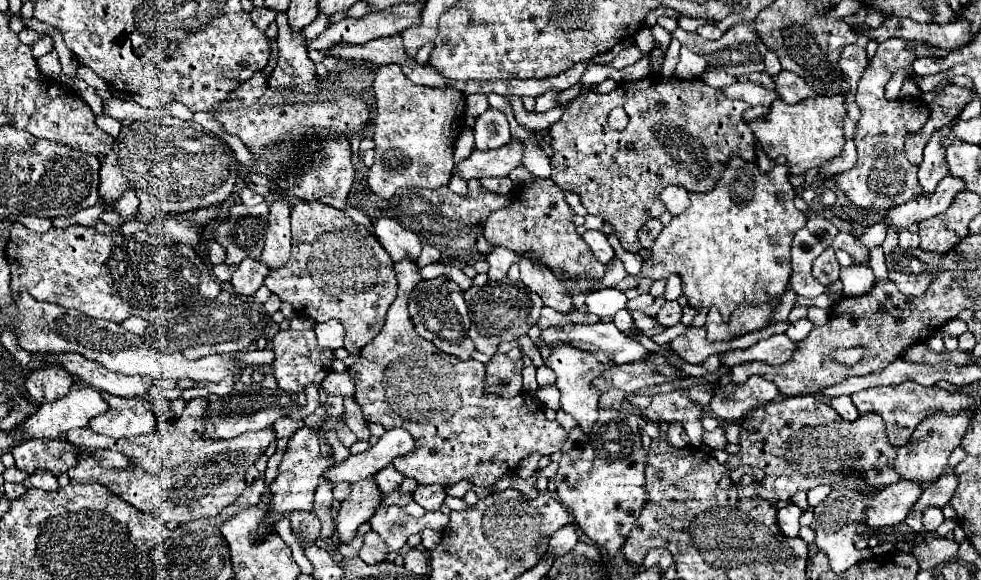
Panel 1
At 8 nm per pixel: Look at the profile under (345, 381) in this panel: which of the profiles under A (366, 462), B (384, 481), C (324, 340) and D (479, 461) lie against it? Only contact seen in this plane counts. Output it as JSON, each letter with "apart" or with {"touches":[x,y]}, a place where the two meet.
{"A":"apart","B":"apart","C":"apart","D":{"touches":[353,381]}}

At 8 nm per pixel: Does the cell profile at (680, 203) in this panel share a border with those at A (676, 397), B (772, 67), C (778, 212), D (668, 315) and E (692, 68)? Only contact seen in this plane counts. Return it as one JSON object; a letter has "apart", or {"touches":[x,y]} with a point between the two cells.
{"A":"apart","B":"apart","C":{"touches":[687,208]},"D":"apart","E":"apart"}

